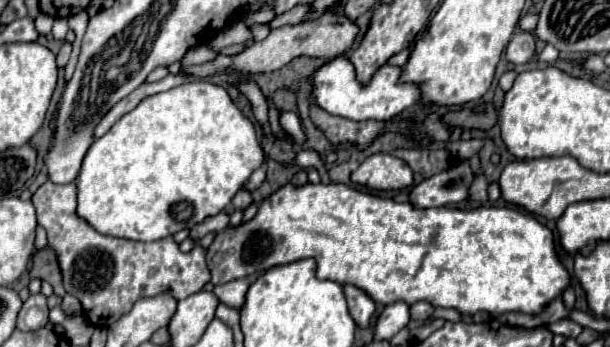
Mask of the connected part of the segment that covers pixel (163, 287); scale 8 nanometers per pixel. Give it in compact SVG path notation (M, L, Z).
M48 180L36 190L32 204L38 214L38 224L46 228L48 244L60 260L64 288L68 292L63 297L61 308L69 317L73 313L76 316L84 308L86 318L94 326L108 328L118 318L122 318L138 298L172 290L174 298L182 300L194 292L200 292L210 282L206 248L200 244L184 254L172 236L154 242L136 242L106 236L94 230L84 218L76 214L76 180L64 186Z

